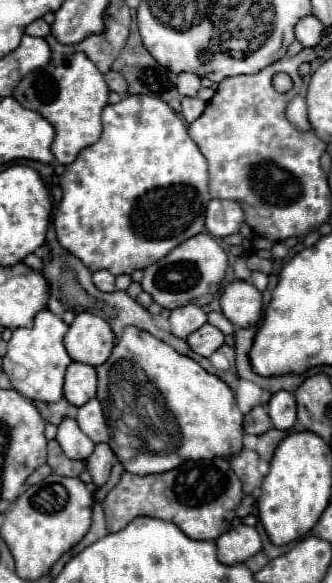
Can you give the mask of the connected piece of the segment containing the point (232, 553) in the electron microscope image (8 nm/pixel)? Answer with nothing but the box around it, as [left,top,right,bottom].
[216,524,262,566]

